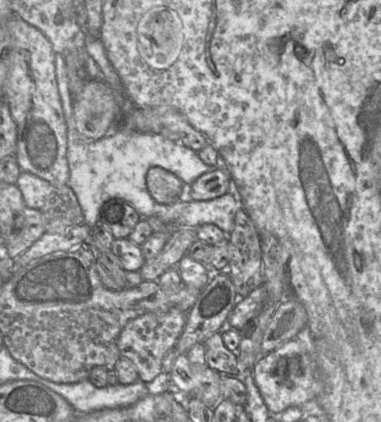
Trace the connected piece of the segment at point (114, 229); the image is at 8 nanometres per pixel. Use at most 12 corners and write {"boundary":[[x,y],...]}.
{"boundary":[[112,198],[98,214],[114,239],[126,239],[141,216]]}

